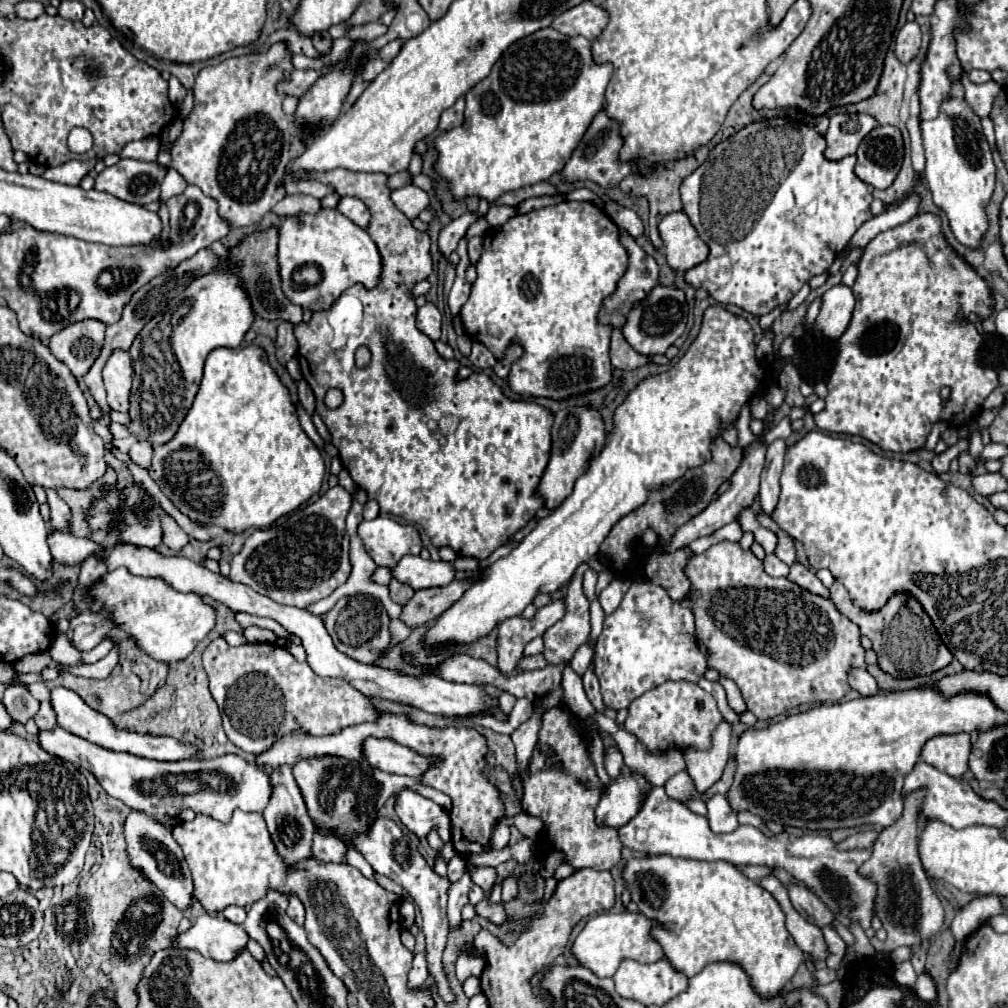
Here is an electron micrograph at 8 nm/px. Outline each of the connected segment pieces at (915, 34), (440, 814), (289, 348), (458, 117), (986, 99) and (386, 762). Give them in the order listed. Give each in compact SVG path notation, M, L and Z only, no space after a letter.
M916 21L906 23L896 35L894 55L900 63L908 63L920 49L920 27Z
M402 789L398 793L396 813L398 813L400 821L406 825L406 829L410 829L420 839L424 839L434 827L442 841L452 839L450 813L444 807L436 805L434 801L418 795L416 791Z
M282 321L278 325L278 337L276 337L276 357L282 365L286 365L298 351L298 345L296 345L296 337L292 333L292 323L288 321Z
M460 97L450 109L446 109L444 113L442 113L442 117L440 117L440 125L438 125L438 129L442 129L442 131L448 131L448 129L452 129L452 127L458 127L458 125L462 125L464 123L464 97Z
M963 71L961 81L964 87L966 87L966 99L972 107L976 107L976 115L980 117L986 117L990 115L992 111L992 105L994 105L994 99L998 97L998 93L1002 91L1002 85L998 81L988 81L988 83L982 83L982 85L976 85L968 79L968 73Z
M368 737L362 743L362 757L376 769L396 775L410 775L420 777L430 767L430 759L420 757L410 747L398 745L392 739L378 739Z

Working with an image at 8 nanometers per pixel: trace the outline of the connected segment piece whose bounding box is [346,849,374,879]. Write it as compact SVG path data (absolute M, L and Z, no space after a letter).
M350 849L346 861L348 861L352 867L356 867L364 877L370 877L370 879L374 877L374 869L368 865L368 861L366 861L358 851L352 851L352 849Z

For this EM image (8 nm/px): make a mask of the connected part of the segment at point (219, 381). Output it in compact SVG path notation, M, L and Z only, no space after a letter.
M246 345L246 347L236 347L236 349L226 349L226 347L220 347L220 349L214 349L206 363L204 363L204 377L202 377L202 383L198 387L198 393L196 393L196 399L186 415L186 419L182 421L178 433L174 435L172 441L160 445L160 447L154 447L154 455L152 455L152 465L150 465L150 477L158 483L158 487L162 489L162 493L184 513L188 515L190 519L198 521L198 523L206 523L206 525L218 525L218 527L224 527L228 531L234 531L234 533L240 533L240 531L246 531L250 527L270 527L278 517L294 511L296 507L300 507L304 501L308 501L314 493L320 491L320 485L322 485L322 479L324 479L324 461L322 461L322 455L318 451L318 447L308 439L308 435L302 431L300 427L300 421L298 421L298 413L296 413L296 407L292 403L292 397L290 397L290 391L282 385L280 377L276 375L276 371L270 367L268 361L264 361L264 349L260 345Z

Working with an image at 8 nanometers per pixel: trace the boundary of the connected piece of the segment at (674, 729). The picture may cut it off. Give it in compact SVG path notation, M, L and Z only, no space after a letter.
M666 681L664 685L644 693L628 707L628 717L624 727L634 733L648 749L668 749L668 747L696 747L708 749L710 735L714 727L722 721L722 715L716 707L716 699L700 689L696 683L688 681Z

